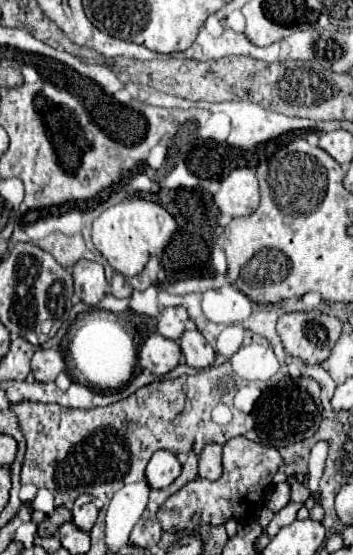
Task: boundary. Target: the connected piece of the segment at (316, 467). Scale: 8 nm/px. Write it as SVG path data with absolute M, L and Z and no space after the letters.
M316 443L312 447L310 453L310 479L308 479L308 489L310 489L310 497L320 503L320 489L318 489L318 481L322 477L324 471L324 463L326 463L326 455L328 455L328 445L326 443Z

